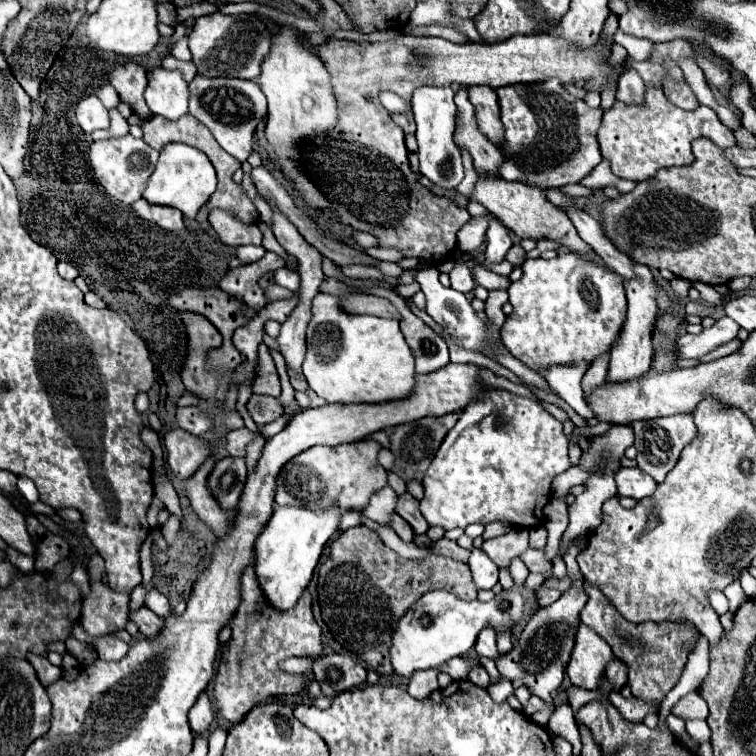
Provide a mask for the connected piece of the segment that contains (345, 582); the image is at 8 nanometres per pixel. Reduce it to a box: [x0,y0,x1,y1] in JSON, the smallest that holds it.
[318,526,478,676]

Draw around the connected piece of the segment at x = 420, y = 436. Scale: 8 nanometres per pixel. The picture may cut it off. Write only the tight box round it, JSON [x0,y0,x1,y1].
[390,412,458,482]

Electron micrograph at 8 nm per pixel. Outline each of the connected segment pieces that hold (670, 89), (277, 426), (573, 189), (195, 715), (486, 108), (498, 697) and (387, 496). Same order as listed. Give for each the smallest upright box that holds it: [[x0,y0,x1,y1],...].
[[664,76,700,110],[260,412,288,438],[559,183,595,197],[188,692,214,734],[468,86,502,146],[487,677,514,703],[362,486,396,526]]

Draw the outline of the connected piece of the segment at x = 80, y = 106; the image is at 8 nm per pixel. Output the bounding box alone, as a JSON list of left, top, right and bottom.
[76,96,110,132]

